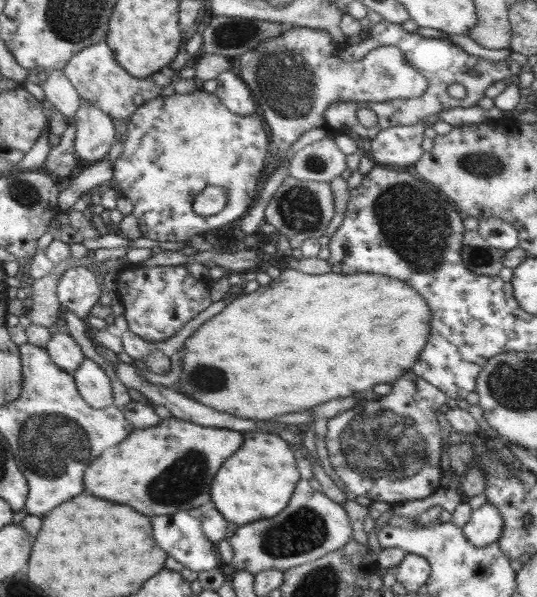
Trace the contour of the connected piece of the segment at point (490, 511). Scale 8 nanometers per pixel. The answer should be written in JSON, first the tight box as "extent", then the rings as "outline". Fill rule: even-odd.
{"extent":[462,501,504,547],"outline":[[[487,501],[471,514],[468,522],[462,526],[462,532],[472,545],[484,547],[500,539],[502,527],[504,518],[500,510]]]}

